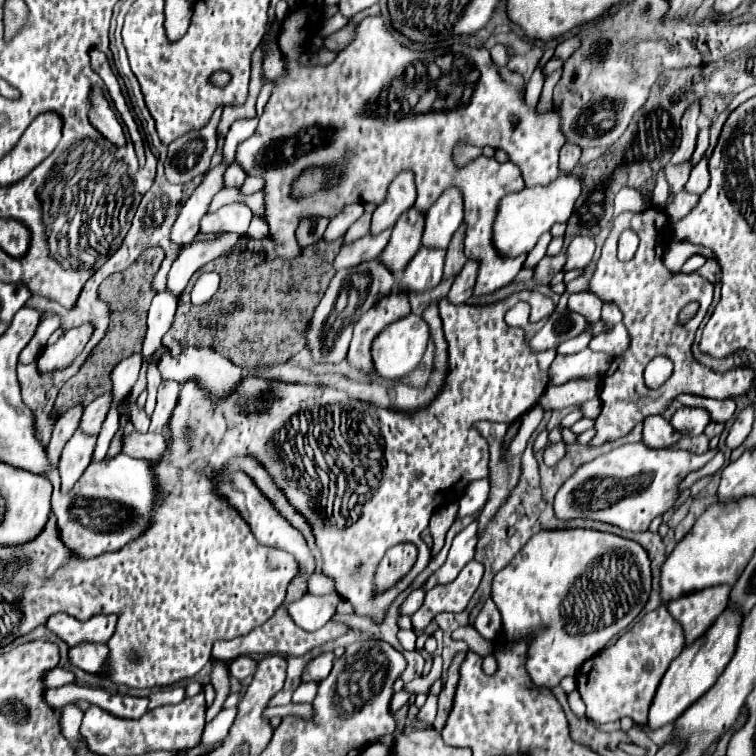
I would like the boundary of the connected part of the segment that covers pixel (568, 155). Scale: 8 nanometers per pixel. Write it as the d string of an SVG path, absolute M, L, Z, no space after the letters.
M566 143L560 151L560 171L562 173L572 173L578 159L580 159L580 147L572 145L572 143Z

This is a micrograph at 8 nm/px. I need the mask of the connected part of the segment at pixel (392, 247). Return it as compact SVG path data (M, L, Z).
M414 207L402 213L396 227L392 229L390 243L380 253L378 261L386 263L386 267L390 267L390 271L394 273L404 271L406 263L410 263L410 259L420 249L422 231L424 231L424 213L416 211Z

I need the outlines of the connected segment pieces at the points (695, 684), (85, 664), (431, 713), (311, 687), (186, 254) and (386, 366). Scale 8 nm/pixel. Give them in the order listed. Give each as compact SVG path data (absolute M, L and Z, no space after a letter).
M732 609L724 611L712 623L712 627L700 639L696 639L696 643L692 643L690 647L684 647L684 651L672 661L672 665L668 667L668 671L666 671L666 675L664 675L656 695L654 695L650 711L648 711L646 727L650 731L660 729L666 723L676 721L696 699L700 699L716 683L716 679L720 677L724 667L732 659L738 629L740 629L740 621L742 619L740 619L740 615L736 611L732 611Z
M82 643L82 647L68 649L70 665L84 669L86 673L102 673L108 657L108 647L102 643Z
M430 693L428 699L426 699L426 703L424 703L424 707L420 707L416 719L422 721L422 723L430 723L432 725L434 717L436 717L436 695Z
M300 683L300 687L292 695L292 701L294 703L312 703L316 693L318 693L318 683Z
M222 233L222 235L216 235L214 239L192 241L190 245L182 247L168 273L168 281L166 281L168 291L174 297L180 297L180 293L186 289L194 271L198 271L202 265L206 265L216 257L228 255L232 247L240 241L240 237L242 237L240 233Z
M410 313L408 317L388 325L380 335L378 339L374 339L374 347L372 347L372 359L374 359L374 367L376 367L376 373L380 377L404 377L408 373L412 373L420 363L422 363L422 357L424 357L424 351L426 351L426 345L428 345L428 337L430 337L430 331L428 331L428 323Z

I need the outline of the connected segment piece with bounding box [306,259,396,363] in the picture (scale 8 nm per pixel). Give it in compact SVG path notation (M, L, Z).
M376 259L368 263L360 263L352 269L342 269L334 275L330 281L320 305L316 307L308 327L306 327L306 349L310 349L310 355L314 363L340 363L346 359L348 345L352 339L354 323L370 309L378 299L390 295L396 279L394 275L380 265Z

